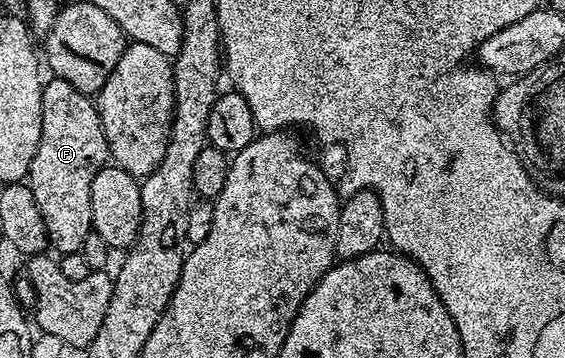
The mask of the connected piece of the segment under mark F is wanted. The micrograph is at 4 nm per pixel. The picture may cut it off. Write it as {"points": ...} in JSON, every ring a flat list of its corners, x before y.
{"points":[[53,77,47,78,42,88,42,128,40,129,40,145,36,145,36,157,32,157,28,185,32,189,32,197,36,197,36,205,40,205,40,217,44,217,44,229,50,238,49,246,51,248,55,247,55,249,58,250,57,254,59,256,81,252,82,246,84,245,84,237,88,237,92,234,92,181,96,178,96,173,100,173,100,169,107,166,110,158,109,143,105,139,104,125,101,124,101,119,98,116,95,100,89,95,80,93,80,89,68,85,68,81,55,79]]}

